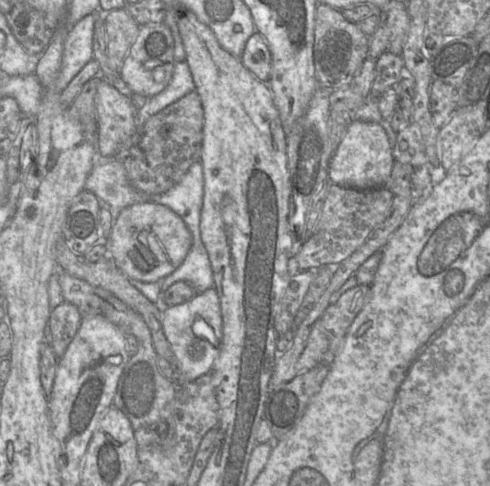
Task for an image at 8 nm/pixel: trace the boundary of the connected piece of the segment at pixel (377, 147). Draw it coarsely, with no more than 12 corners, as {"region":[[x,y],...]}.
{"region":[[354,120],[331,158],[329,181],[383,187],[394,163],[378,123]]}

